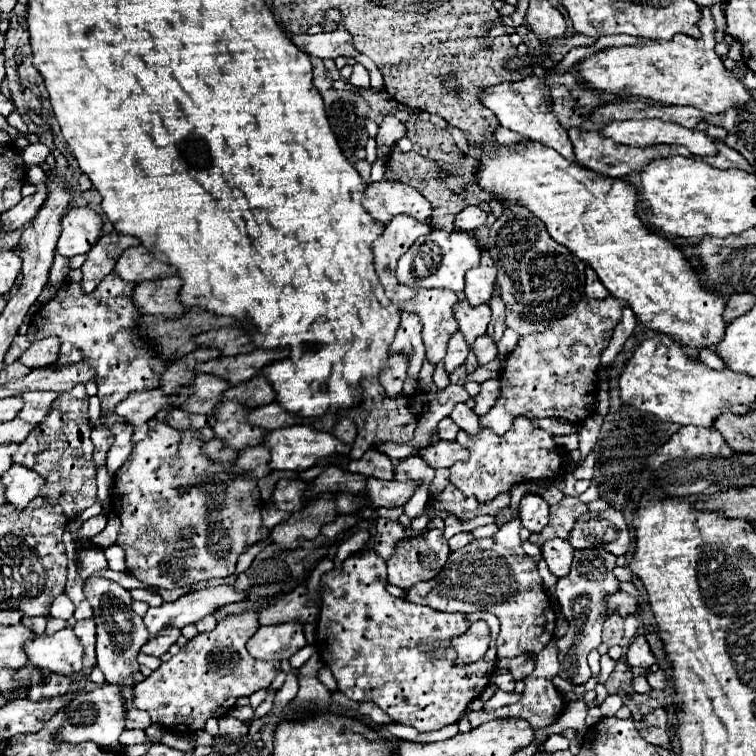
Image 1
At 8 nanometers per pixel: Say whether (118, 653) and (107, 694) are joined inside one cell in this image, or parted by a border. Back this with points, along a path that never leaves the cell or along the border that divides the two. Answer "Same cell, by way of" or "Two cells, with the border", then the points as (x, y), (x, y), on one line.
Two cells, with the border (105, 682), (115, 686), (122, 687), (121, 694), (125, 699), (127, 711), (127, 721), (125, 729)

